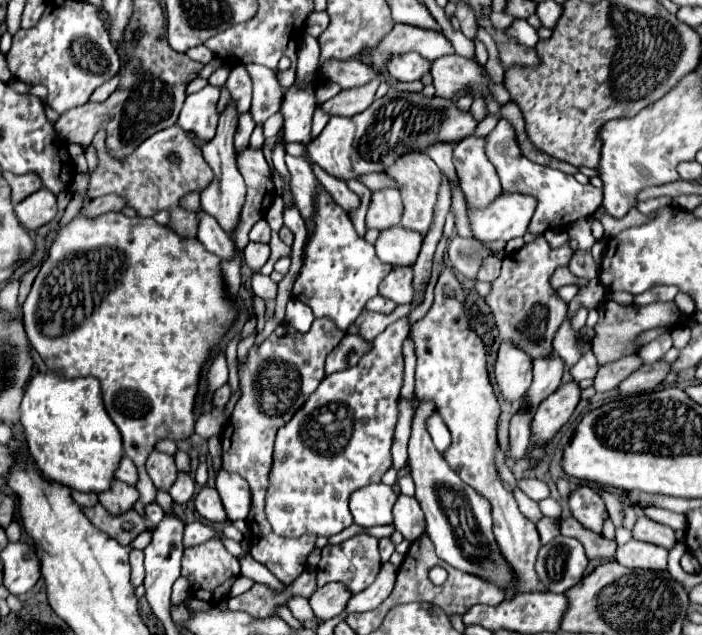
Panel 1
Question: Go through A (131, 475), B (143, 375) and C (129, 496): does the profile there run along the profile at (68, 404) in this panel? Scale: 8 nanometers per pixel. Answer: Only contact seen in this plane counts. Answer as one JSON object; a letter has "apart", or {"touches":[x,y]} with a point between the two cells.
{"A":{"touches":[118,467]},"B":{"touches":[102,401]},"C":{"touches":[108,488]}}

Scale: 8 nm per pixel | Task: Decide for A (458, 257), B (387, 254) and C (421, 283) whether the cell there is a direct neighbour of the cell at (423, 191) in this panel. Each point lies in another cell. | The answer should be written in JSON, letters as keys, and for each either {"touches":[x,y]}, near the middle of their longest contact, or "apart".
{"A":"apart","B":{"touches":[412,230]},"C":{"touches":[435,207]}}

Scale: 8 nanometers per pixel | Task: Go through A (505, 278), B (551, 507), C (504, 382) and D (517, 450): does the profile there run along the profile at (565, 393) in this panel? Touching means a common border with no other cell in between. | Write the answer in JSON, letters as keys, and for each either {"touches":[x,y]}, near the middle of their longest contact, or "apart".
{"A":"apart","B":"apart","C":"apart","D":{"touches":[530,431]}}

